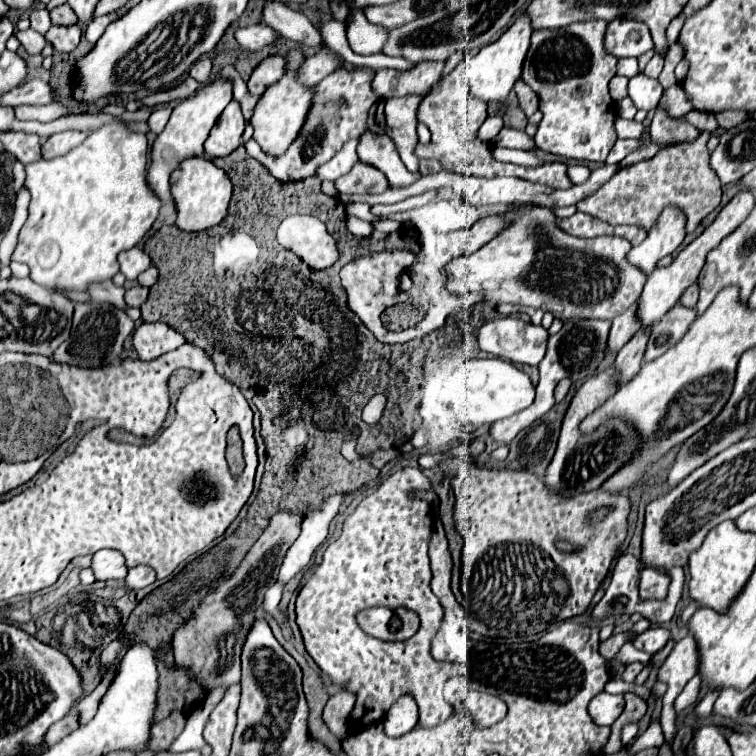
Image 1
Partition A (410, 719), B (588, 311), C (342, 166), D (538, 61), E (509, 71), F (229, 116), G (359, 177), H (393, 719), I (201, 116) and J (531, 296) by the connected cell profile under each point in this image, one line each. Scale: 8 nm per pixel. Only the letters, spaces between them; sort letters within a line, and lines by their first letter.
A H
B J
C
D
E
F
G
I

